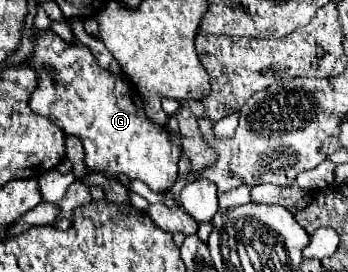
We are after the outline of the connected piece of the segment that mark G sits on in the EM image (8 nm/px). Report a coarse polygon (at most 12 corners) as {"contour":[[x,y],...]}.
{"contour":[[39,33],[31,109],[87,171],[177,181],[181,137],[85,45]]}

